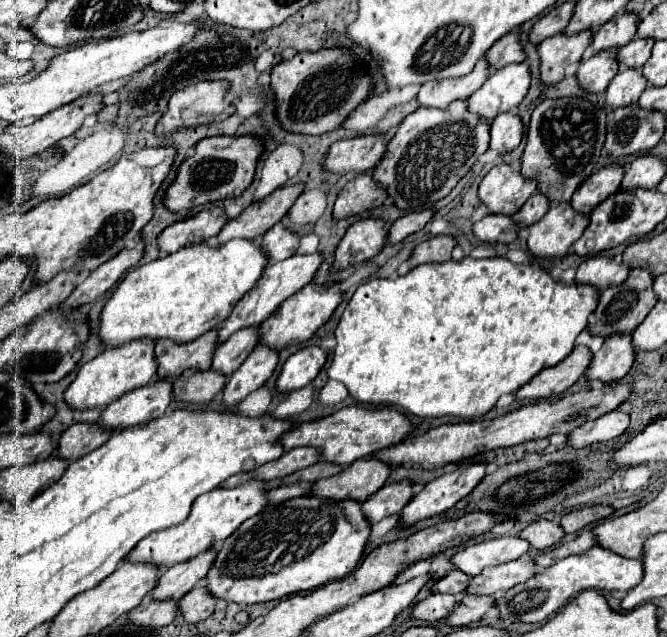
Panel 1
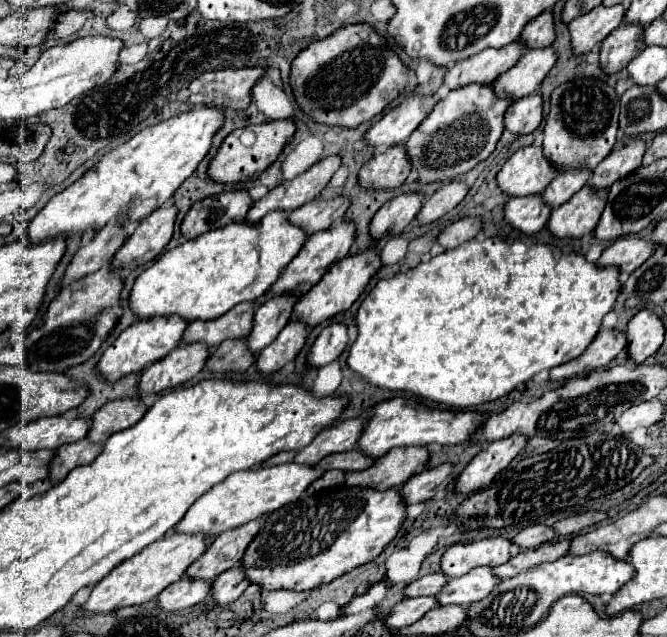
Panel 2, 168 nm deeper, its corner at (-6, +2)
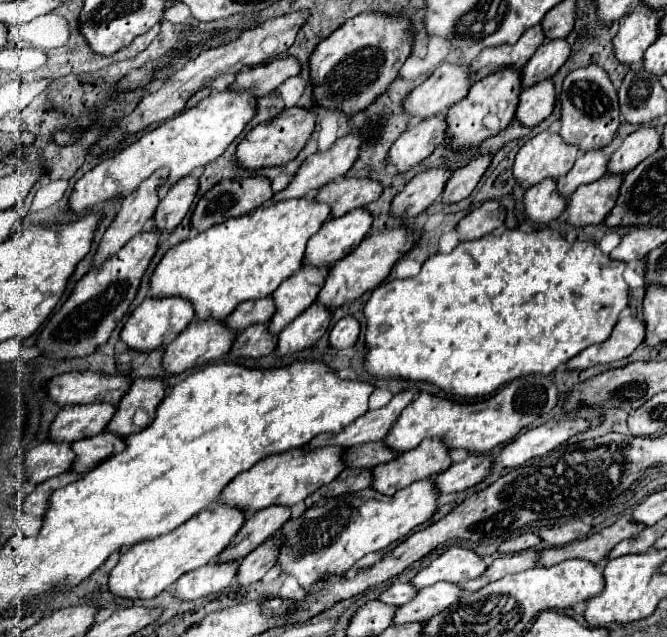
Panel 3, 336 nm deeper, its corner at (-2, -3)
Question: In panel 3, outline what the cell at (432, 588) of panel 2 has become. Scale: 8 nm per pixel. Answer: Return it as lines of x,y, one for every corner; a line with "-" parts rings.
392,583
384,593
378,595
378,601
400,607
400,605
408,603
408,599
412,599
412,595
416,595
416,587
412,587
410,583

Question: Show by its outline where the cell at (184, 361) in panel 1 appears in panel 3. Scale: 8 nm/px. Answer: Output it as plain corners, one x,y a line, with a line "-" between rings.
272,297
250,299
250,301
240,303
240,307
236,307
236,311
232,311
232,315
224,323
232,331
244,331
244,327
270,321
270,317
274,315
274,309
276,309
276,305
274,305

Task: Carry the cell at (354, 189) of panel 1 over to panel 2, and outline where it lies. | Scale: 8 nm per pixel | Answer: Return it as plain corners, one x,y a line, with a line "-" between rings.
392,146
378,152
370,162
366,162
358,174
358,184
364,190
394,190
404,184
410,174
408,156
404,156
404,146

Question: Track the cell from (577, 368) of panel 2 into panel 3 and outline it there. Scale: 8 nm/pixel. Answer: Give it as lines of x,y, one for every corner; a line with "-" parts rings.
628,315
620,319
620,323
616,323
616,331
612,331
612,335
604,343
600,343
600,347
588,347
584,355
576,355
576,359
570,359
568,365
570,369
588,369
598,363
620,361
632,355
632,351
640,343
644,343
644,337
646,323
640,317

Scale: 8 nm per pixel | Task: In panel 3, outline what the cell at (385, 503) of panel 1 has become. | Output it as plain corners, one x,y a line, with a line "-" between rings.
470,455
462,463
450,465
444,473
436,475
436,487
440,493
466,491
482,483
492,469
492,455

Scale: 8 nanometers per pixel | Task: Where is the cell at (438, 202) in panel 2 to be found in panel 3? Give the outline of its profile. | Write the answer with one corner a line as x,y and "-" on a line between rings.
486,153
486,155
480,155
480,157
472,159
468,165
456,169
452,179
444,187
442,203
458,203
458,201
466,199
474,191
474,187
478,185
480,177
488,169
490,161
492,161
492,155

